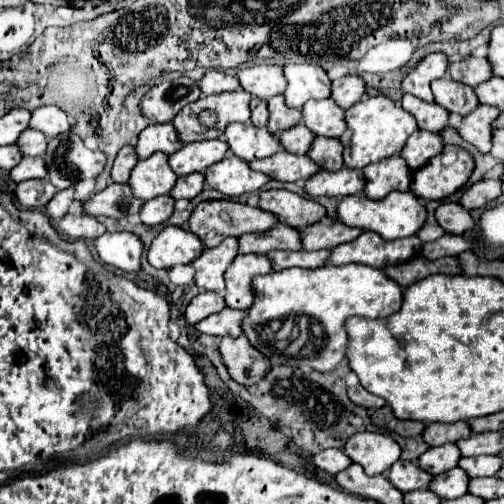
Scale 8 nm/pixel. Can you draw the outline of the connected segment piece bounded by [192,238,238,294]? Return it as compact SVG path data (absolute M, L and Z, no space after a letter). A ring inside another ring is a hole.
M226 238L216 248L206 248L192 266L196 268L196 286L202 290L224 292L224 272L238 254L238 238Z

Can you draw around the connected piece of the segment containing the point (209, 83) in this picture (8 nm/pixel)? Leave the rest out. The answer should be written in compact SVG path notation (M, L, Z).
M208 70L198 84L204 94L222 94L222 92L234 92L240 88L240 82L236 76L224 74L220 70Z

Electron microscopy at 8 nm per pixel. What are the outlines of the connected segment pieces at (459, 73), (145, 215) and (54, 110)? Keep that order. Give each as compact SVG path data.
M464 58L450 64L450 76L462 84L476 88L478 84L492 78L492 68L488 58Z
M162 194L158 198L144 202L144 206L140 210L142 222L148 224L148 226L158 226L158 224L166 222L174 212L174 202L176 200L170 194Z
M42 106L42 108L36 108L32 112L30 128L36 128L36 130L44 132L48 138L54 138L58 134L70 132L72 122L68 120L66 112L60 110L58 106Z

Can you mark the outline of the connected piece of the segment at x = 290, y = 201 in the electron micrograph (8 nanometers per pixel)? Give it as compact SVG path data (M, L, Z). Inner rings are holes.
M290 190L260 192L258 206L262 210L274 212L280 222L286 222L286 224L300 228L300 230L326 218L326 208L322 208L318 202L308 200L308 198L294 194Z

